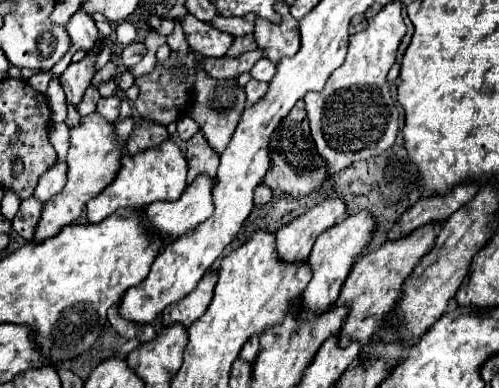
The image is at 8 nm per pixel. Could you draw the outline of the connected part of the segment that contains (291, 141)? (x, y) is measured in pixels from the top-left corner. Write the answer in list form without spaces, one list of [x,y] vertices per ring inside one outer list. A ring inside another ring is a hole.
[[[298,102],[286,118],[282,118],[282,124],[272,132],[270,140],[270,168],[262,180],[274,194],[288,194],[292,198],[308,196],[310,192],[318,190],[328,180],[328,168],[322,156],[318,156],[318,150],[314,148],[314,140],[310,136],[308,120],[306,120],[306,108],[304,102]]]

